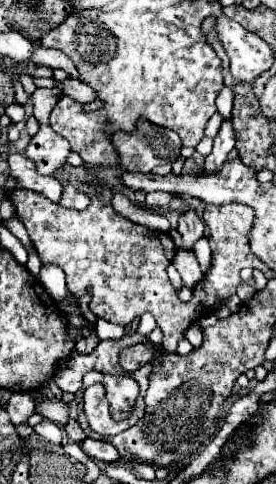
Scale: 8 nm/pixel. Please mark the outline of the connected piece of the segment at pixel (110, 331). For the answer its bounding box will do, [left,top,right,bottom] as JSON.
[95,320,125,340]

